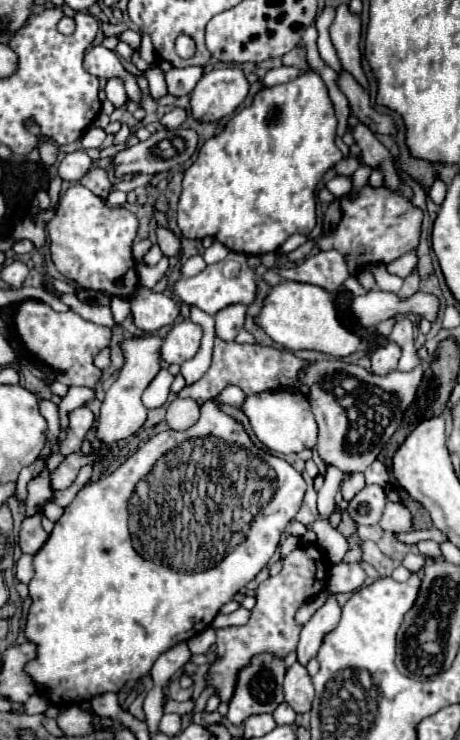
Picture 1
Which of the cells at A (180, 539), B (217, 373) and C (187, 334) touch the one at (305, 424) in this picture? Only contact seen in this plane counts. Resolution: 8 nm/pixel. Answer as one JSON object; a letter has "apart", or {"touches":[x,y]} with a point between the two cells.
{"A":{"touches":[275,453]},"B":{"touches":[279,389]},"C":"apart"}

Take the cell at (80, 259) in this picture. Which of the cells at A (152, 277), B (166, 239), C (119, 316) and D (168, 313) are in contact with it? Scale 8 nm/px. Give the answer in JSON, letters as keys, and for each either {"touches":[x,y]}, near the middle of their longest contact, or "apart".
{"A":{"touches":[137,274]},"B":"apart","C":{"touches":[121,297]},"D":{"touches":[134,293]}}

